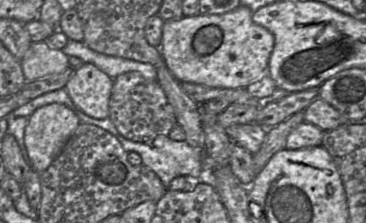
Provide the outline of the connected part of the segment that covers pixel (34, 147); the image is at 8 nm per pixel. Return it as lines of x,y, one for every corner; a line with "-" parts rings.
51,103
36,109
24,131
31,168
39,174
45,171
79,124
76,114
63,104

